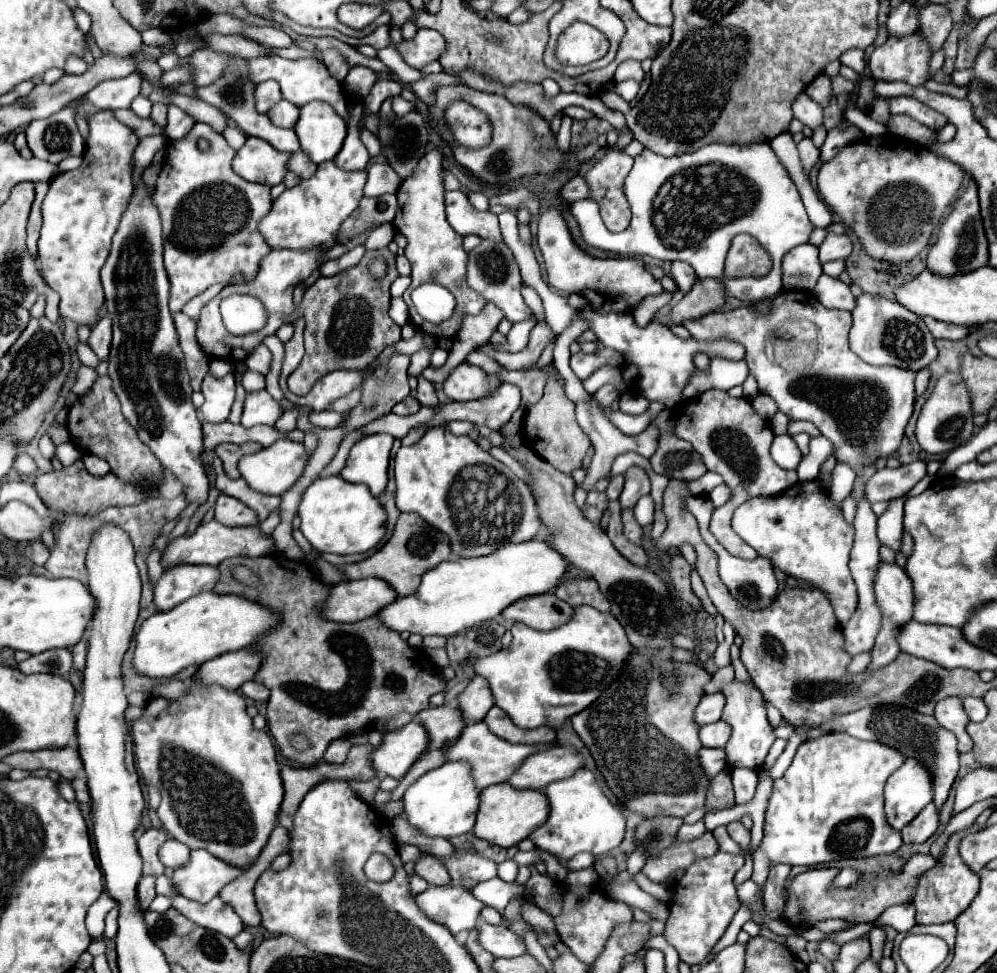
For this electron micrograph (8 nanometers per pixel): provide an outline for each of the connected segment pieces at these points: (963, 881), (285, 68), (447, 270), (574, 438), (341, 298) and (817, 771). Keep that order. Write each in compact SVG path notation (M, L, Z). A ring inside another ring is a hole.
M967 827L959 833L955 833L949 839L947 851L945 855L937 861L937 865L927 871L921 881L919 881L919 889L915 893L915 909L917 909L917 923L927 925L927 923L943 923L943 921L953 921L961 911L965 911L969 907L969 903L975 899L977 891L979 891L979 875L973 873L961 859L959 855L959 843L967 833L973 833L975 827ZM973 893L973 897L971 897Z
M259 57L259 59L251 59L249 61L249 77L253 83L263 83L267 79L275 79L281 85L283 91L283 99L291 101L293 105L303 105L303 99L319 99L329 103L343 119L347 119L347 97L343 95L343 89L339 85L339 81L335 77L329 75L327 67L317 61L317 59L299 59L299 61L291 61L291 59L283 59L283 57Z
M441 149L429 151L419 161L419 167L415 169L415 175L401 183L401 187L397 191L399 207L397 207L397 217L395 217L393 225L409 241L409 245L405 247L405 257L409 259L409 263L413 267L413 283L405 291L403 299L409 305L411 323L415 327L421 327L421 329L427 327L427 323L423 323L423 319L417 315L417 309L413 307L409 295L421 283L433 281L433 283L439 283L443 287L451 287L451 291L457 293L457 297L459 297L457 311L465 311L465 313L453 315L451 321L445 321L445 323L433 327L433 335L435 337L453 337L453 335L457 335L457 331L461 327L461 315L477 315L487 301L479 293L475 293L473 289L469 289L467 283L465 283L467 251L463 249L463 237L459 233L455 233L455 229L449 225L449 221L445 217L445 205L443 205L443 193L445 193L445 185L443 185L443 179L445 179L443 157L445 155L443 155ZM425 275L427 275L427 281L425 281Z
M549 379L541 401L537 405L533 405L531 409L527 409L521 435L523 435L523 443L529 449L535 449L535 453L539 457L543 457L555 469L559 469L561 473L567 473L567 475L573 469L581 467L581 461L591 447L591 439L583 433L583 429L579 429L579 423L575 421L575 403L567 399L567 395L563 393L563 387L557 383L557 379Z
M389 249L367 251L359 265L333 275L319 277L303 295L305 317L305 357L299 367L289 375L289 391L295 395L307 395L319 377L335 369L365 369L379 353L401 339L401 327L389 317L389 287L399 277L395 269L395 255ZM371 257L385 257L389 271L383 279L373 279L367 273Z
M827 733L817 739L805 741L799 745L793 763L785 771L781 779L773 785L773 795L769 799L769 807L765 813L765 835L761 845L753 853L753 881L757 885L765 885L769 877L769 869L775 863L789 865L817 865L839 859L863 859L885 853L895 853L903 841L901 833L891 829L885 821L883 811L883 787L889 775L905 763L905 757L883 745L879 741L861 741L847 733Z

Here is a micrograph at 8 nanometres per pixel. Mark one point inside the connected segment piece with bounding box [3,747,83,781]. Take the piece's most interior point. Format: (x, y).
(66, 762)

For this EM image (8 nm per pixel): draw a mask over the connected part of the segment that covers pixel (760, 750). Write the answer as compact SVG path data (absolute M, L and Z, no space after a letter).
M733 681L731 685L723 687L721 691L727 697L727 705L723 709L723 721L727 721L733 727L731 739L725 747L727 765L733 767L733 769L735 767L747 767L747 769L759 771L767 753L769 753L769 747L775 741L773 727L769 725L767 711L763 707L763 695L755 685L747 685L747 683L739 683L739 681Z

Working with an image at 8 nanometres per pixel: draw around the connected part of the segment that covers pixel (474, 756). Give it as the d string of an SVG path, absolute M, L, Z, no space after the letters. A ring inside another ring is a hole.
M483 721L479 723L473 723L473 725L467 725L461 733L461 737L451 745L451 749L445 753L447 761L469 761L471 763L471 773L473 773L473 779L477 783L477 789L485 789L489 785L495 785L495 783L505 783L509 781L509 777L517 771L517 767L525 761L525 757L533 755L533 753L539 753L539 751L545 751L549 747L555 747L557 743L547 743L547 745L511 745L509 741L501 741L501 737L495 737L495 733L491 733L487 729L487 725Z

